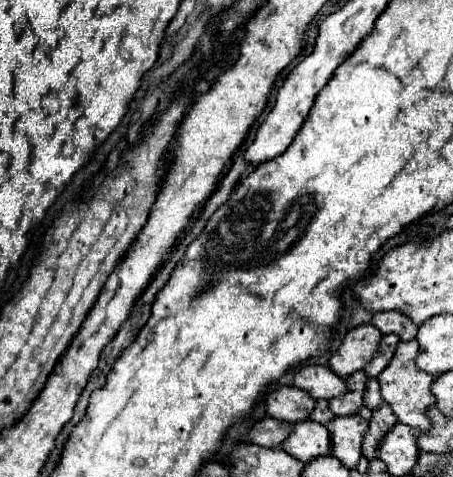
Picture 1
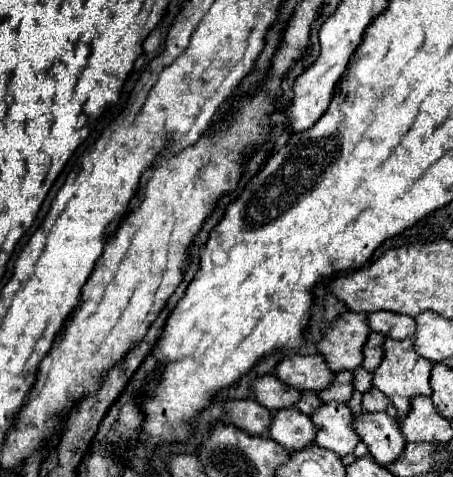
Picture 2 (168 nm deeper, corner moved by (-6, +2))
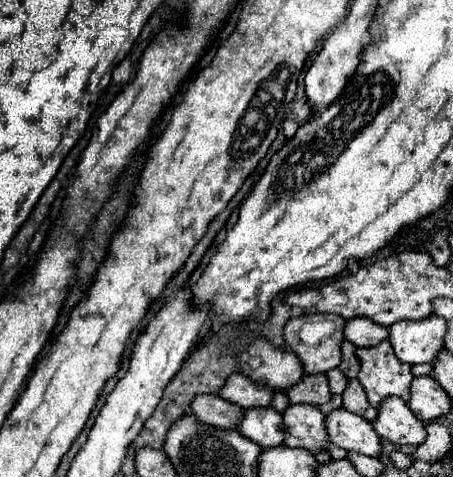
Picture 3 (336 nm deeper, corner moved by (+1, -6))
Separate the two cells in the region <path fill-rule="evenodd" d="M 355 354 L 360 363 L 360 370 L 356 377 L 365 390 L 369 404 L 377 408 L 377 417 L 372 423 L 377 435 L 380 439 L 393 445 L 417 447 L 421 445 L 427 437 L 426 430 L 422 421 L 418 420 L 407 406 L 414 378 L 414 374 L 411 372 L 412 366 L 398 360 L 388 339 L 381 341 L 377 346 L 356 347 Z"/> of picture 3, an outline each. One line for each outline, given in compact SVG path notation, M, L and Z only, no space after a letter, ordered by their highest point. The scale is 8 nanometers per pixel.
M388 339L377 346L356 347L355 354L360 363L356 377L372 407L380 407L389 396L409 400L412 366L398 360Z
M389 396L377 408L372 426L380 439L393 445L418 447L427 437L422 421L411 412L407 401L394 396Z

